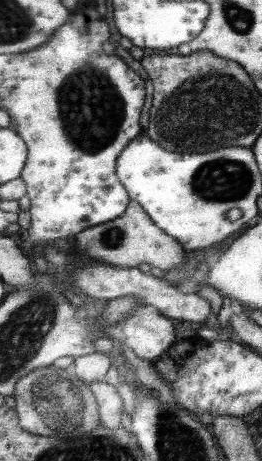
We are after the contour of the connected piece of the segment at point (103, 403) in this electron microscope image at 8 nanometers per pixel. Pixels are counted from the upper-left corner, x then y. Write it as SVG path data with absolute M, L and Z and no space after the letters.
M100 381L93 382L88 385L88 388L93 392L97 400L101 424L106 427L114 426L114 428L120 428L122 413L125 409L122 398L117 391L117 386Z

